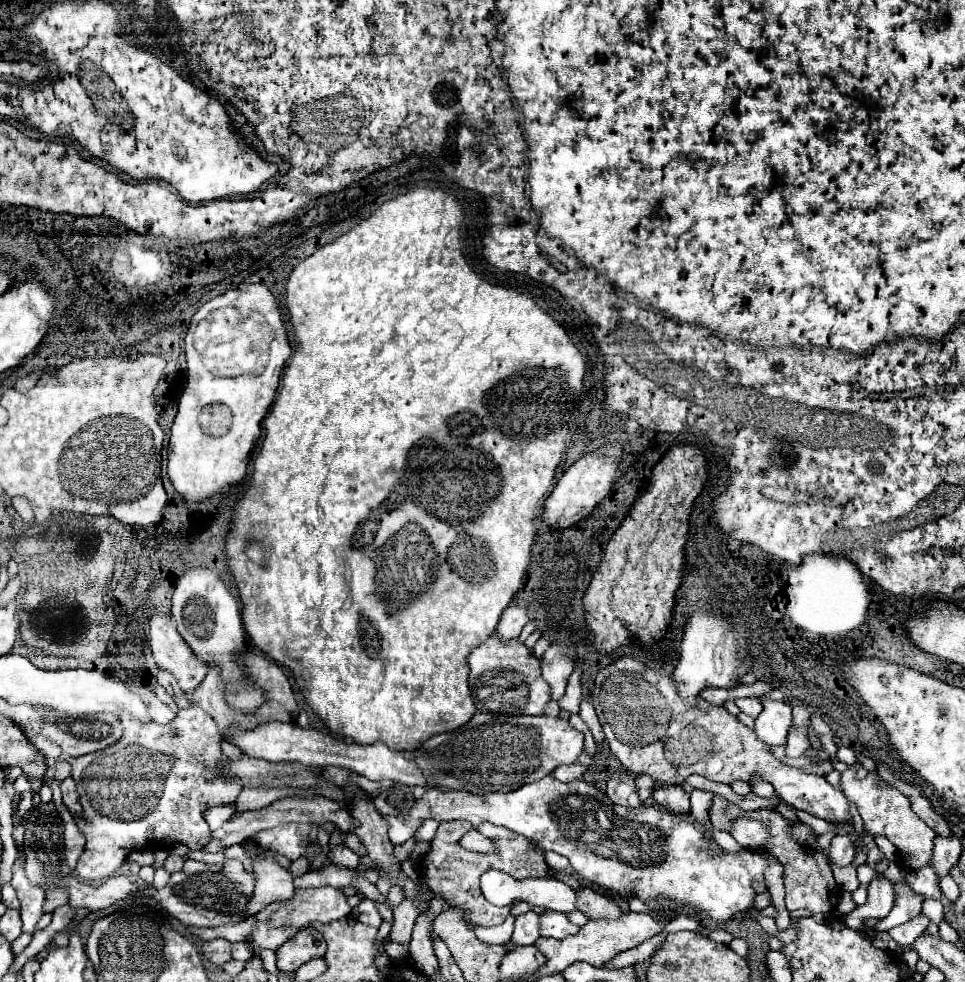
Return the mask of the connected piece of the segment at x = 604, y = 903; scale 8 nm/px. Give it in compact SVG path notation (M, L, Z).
M581 886L577 890L575 906L589 918L611 918L611 916L619 918L619 912L621 912L621 908L615 902L611 902L605 894L587 886Z

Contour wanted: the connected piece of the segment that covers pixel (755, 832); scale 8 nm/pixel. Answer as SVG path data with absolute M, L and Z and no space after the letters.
M739 818L733 822L731 836L747 850L761 850L767 842L767 828L761 822L755 822L749 818Z

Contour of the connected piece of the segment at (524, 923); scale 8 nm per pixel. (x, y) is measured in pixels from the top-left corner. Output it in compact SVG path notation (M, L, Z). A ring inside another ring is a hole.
M527 912L527 914L521 914L515 918L515 932L513 932L513 938L507 946L507 952L517 946L525 946L525 944L531 944L531 938L539 938L539 914L537 912Z

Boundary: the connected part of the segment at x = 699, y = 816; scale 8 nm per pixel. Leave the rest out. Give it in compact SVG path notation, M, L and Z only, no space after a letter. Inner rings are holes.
M693 790L691 792L691 812L695 816L695 820L699 824L709 824L711 818L709 818L709 810L713 806L713 792L707 792L707 790Z

